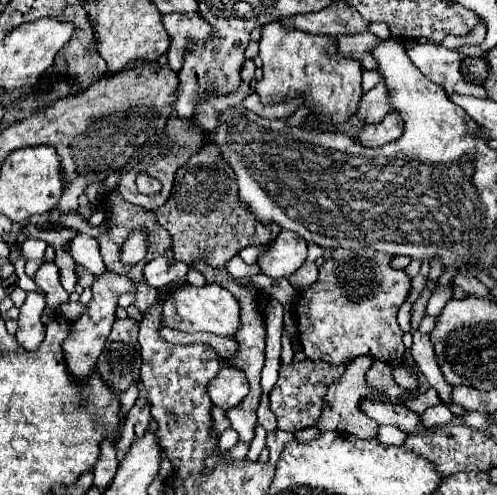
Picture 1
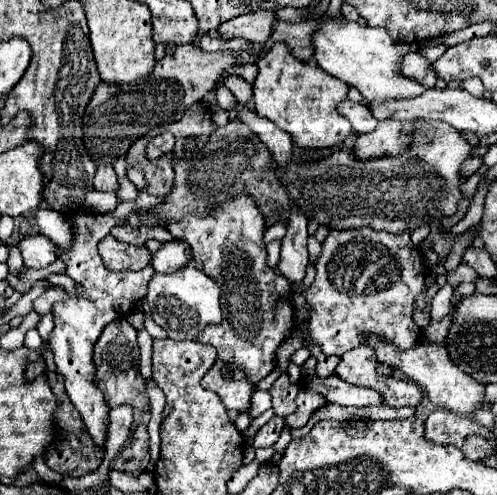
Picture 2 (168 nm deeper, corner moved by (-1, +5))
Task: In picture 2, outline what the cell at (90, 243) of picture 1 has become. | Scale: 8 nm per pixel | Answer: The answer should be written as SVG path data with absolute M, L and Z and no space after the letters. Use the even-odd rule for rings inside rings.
M40 208L38 212L34 212L32 222L38 228L38 232L50 238L56 246L68 248L72 244L72 224L60 212Z

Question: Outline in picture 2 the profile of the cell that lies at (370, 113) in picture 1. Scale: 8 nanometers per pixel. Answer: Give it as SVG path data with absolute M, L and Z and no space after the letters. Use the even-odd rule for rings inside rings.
M344 100L338 104L338 112L350 120L354 132L358 134L366 134L372 132L378 126L378 120L372 116L370 108L364 104L354 104L350 100Z

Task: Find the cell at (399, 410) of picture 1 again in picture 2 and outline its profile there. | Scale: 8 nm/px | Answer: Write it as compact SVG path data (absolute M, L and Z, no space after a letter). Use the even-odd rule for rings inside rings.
M336 374L328 378L308 378L306 386L326 398L326 402L338 404L338 406L380 406L380 394L370 388L352 386L344 380L340 380Z

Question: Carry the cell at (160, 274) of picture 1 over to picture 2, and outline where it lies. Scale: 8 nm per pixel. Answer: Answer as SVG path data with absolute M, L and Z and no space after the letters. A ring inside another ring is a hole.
M170 240L164 242L154 254L152 254L152 266L160 274L170 274L184 264L190 262L190 248L182 240Z

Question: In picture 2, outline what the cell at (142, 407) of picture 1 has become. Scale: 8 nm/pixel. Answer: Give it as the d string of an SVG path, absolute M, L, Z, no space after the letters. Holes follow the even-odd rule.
M138 426L136 432L132 434L132 440L126 442L126 446L122 448L120 456L114 462L114 470L120 472L130 472L134 476L138 476L140 472L146 470L148 462L150 462L150 450L148 450L148 432L146 426Z

